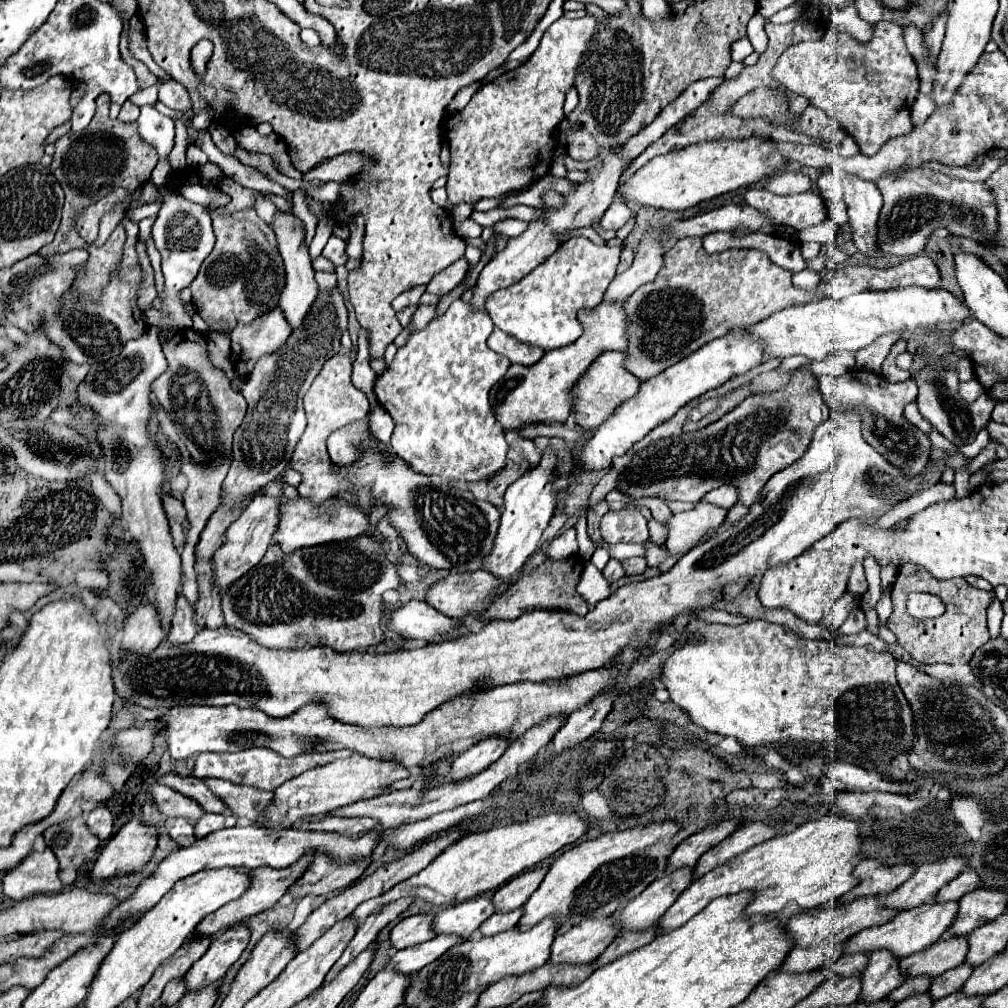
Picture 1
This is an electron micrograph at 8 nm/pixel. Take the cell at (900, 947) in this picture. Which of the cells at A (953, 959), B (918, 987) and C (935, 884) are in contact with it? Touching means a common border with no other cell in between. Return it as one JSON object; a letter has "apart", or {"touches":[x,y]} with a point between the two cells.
{"A":{"touches":[924,948]},"B":"apart","C":{"touches":[916,906]}}

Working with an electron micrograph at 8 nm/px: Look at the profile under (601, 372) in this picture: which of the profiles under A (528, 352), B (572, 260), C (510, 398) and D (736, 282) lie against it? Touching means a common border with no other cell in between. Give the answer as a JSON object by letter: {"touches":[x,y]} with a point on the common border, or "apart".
{"A":"apart","B":"apart","C":{"touches":[587,369]},"D":{"touches":[628,370]}}

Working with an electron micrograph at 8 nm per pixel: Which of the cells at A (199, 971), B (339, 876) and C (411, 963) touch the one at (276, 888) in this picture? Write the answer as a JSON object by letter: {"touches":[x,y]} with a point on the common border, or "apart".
{"A":{"touches":[232,926]},"B":{"touches":[301,875]},"C":"apart"}

